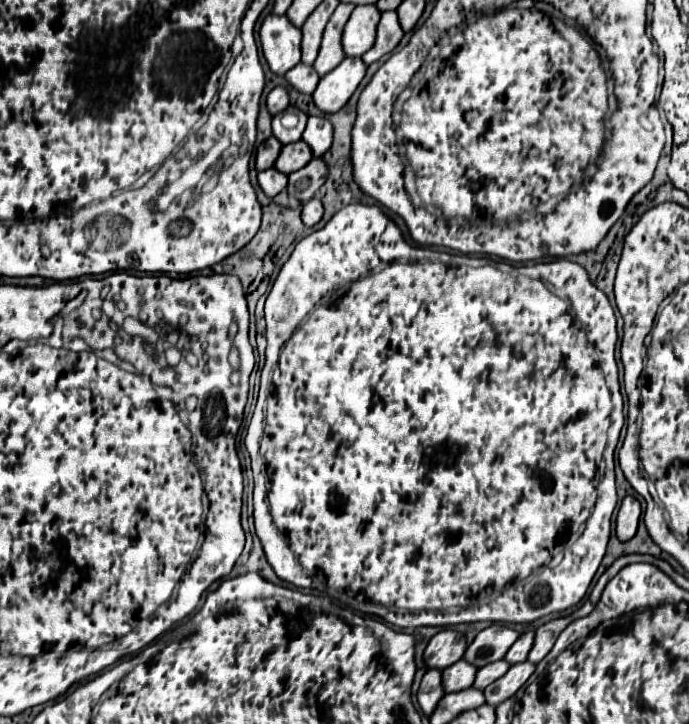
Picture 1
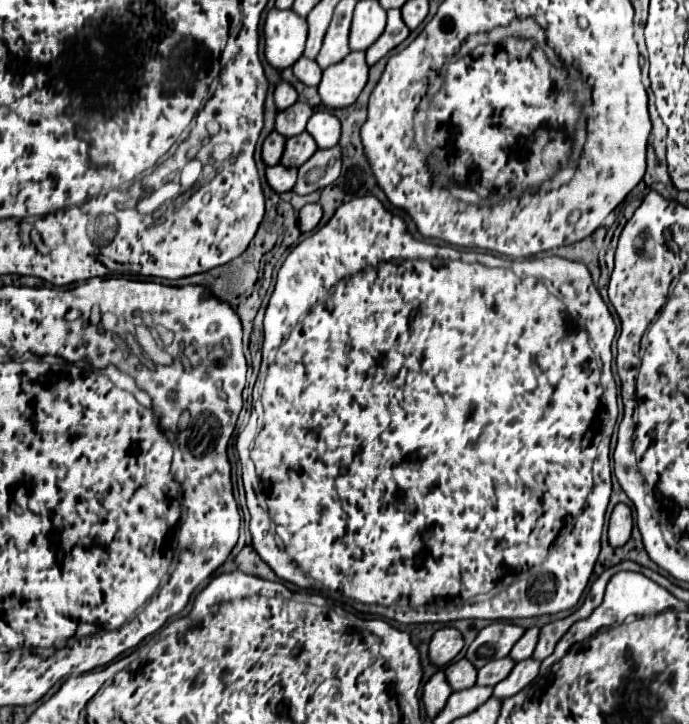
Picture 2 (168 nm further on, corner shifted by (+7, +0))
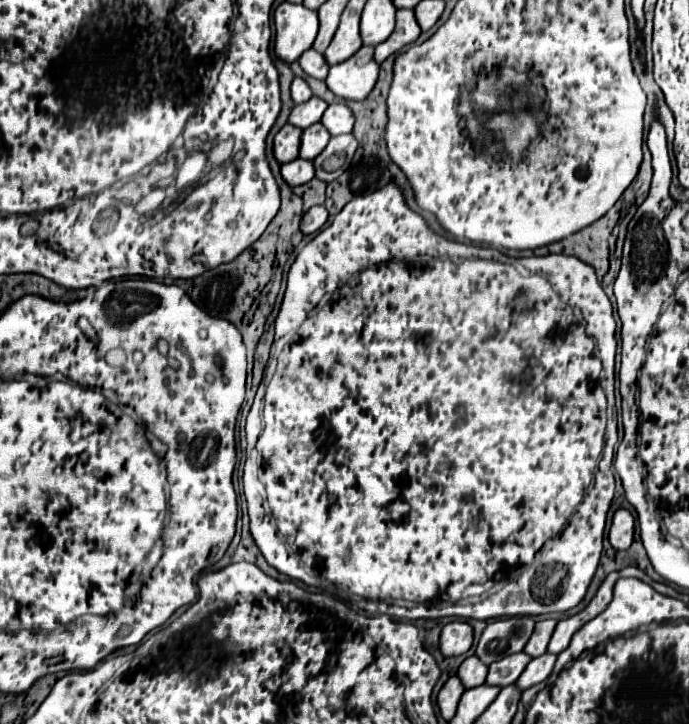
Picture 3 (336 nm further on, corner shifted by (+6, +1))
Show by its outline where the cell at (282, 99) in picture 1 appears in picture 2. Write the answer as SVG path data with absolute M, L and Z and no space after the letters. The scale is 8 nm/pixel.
M280 82L274 90L274 104L278 110L286 110L288 106L292 106L296 102L296 98L298 98L298 94L288 82Z

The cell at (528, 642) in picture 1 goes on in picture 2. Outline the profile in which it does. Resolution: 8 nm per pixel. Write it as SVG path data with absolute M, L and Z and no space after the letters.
M528 628L524 632L524 636L514 644L514 648L510 650L510 658L514 662L520 662L520 660L526 660L532 656L534 646L538 642L538 632L540 632L540 628Z

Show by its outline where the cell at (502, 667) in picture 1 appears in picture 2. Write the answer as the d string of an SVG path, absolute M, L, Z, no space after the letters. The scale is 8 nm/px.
M500 658L500 660L490 660L486 666L482 666L478 670L478 686L496 686L500 680L504 680L510 670L514 668L514 660L512 658Z

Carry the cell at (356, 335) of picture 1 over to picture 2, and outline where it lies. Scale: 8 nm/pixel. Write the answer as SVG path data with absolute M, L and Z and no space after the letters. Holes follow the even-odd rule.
M364 196L364 198L356 198L350 200L346 204L342 204L334 216L328 220L326 226L322 226L320 230L316 230L314 234L310 234L308 238L304 238L300 244L296 244L292 248L292 252L288 254L288 258L284 260L282 268L278 270L278 278L276 278L276 286L274 292L270 296L270 302L266 306L266 314L264 314L264 336L278 336L282 338L282 344L278 346L276 358L270 362L268 368L268 376L264 382L264 392L258 392L258 400L252 408L252 418L248 422L248 426L244 428L244 432L238 434L238 456L240 456L240 464L242 464L242 480L244 480L244 490L246 490L246 502L248 502L248 510L250 510L250 532L252 532L252 546L254 550L260 554L260 558L274 570L274 574L286 582L292 582L300 588L316 588L316 590L326 590L330 598L344 602L346 606L352 606L358 612L366 612L366 614L378 614L384 616L386 620L394 620L398 624L424 624L424 622L450 622L450 620L460 619L486 619L486 620L510 620L510 618L532 618L542 616L542 614L556 614L562 610L570 610L578 604L590 574L594 570L594 564L598 560L598 552L600 552L600 536L602 536L602 528L604 528L604 514L608 508L608 500L612 493L612 471L609 466L608 446L610 446L610 438L614 432L616 425L616 416L618 416L617 390L616 383L612 374L611 364L613 359L611 352L612 340L616 336L616 324L608 306L604 304L602 296L598 294L596 286L592 284L590 272L584 264L572 262L572 260L564 260L558 256L533 256L527 259L507 260L504 257L496 256L490 252L481 251L466 251L454 250L450 246L434 246L434 244L426 244L420 240L414 240L408 232L406 232L406 224L400 216L394 216L392 212L388 212L382 202L374 196ZM516 574L514 582L518 584L498 584L502 580L506 580L506 576ZM438 596L454 596L448 598L456 600L456 606L444 608L444 604L440 602L438 608L434 608L434 600Z

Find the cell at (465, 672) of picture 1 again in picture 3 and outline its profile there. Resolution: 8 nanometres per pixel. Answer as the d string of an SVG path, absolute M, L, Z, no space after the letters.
M475 655L473 657L467 657L461 667L459 667L459 679L463 681L463 685L469 689L469 687L477 687L477 685L483 685L485 683L485 677L487 677L487 671L489 667L485 663L481 663Z

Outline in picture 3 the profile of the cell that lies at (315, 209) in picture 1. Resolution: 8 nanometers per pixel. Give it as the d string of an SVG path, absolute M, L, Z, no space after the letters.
M319 205L319 207L311 207L311 209L303 215L303 219L301 219L301 231L303 231L305 235L319 231L319 229L327 223L327 217L329 217L329 213L327 213L325 207L321 207L321 205Z

